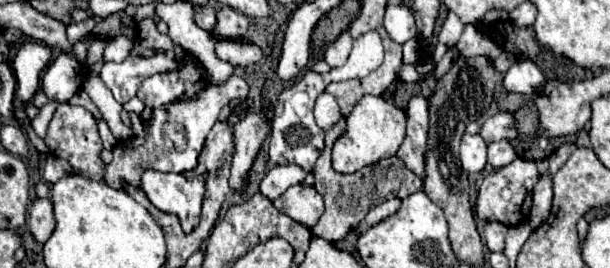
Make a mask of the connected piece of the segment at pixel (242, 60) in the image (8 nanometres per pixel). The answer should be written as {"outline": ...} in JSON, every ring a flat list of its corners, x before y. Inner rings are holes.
{"outline":[[218,41,216,43,216,55,224,61,232,61,232,65,248,67,256,63,262,57,260,47,242,43,242,41]]}

